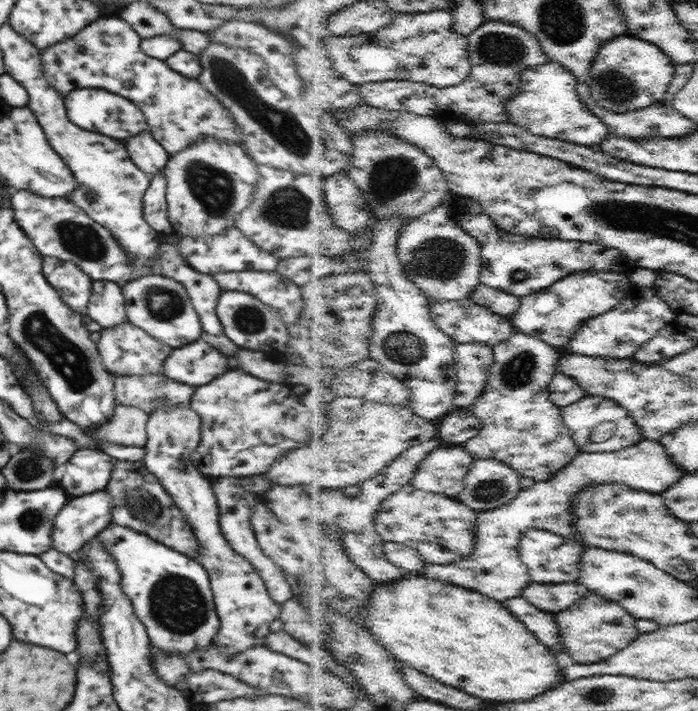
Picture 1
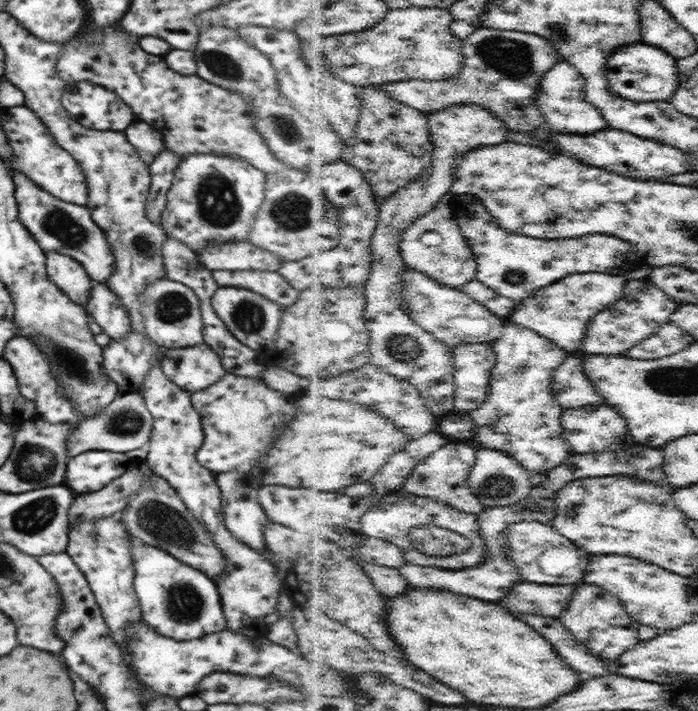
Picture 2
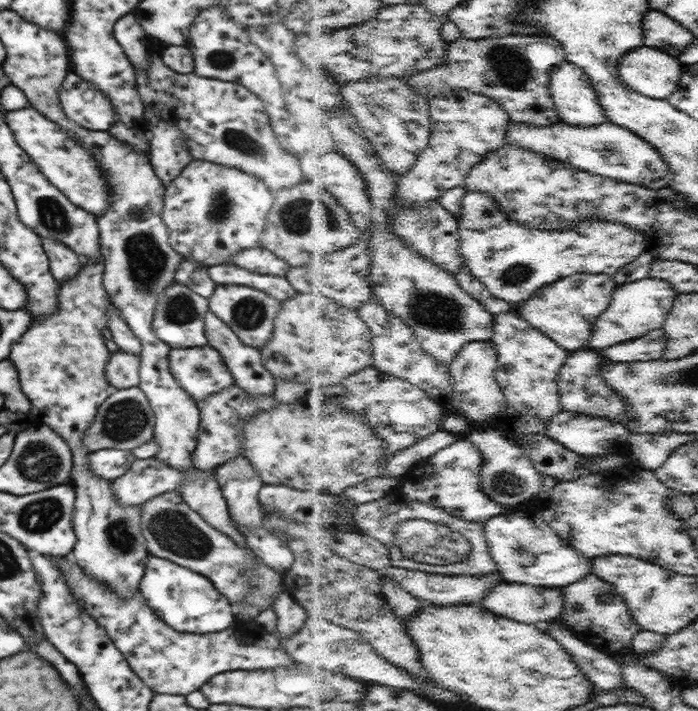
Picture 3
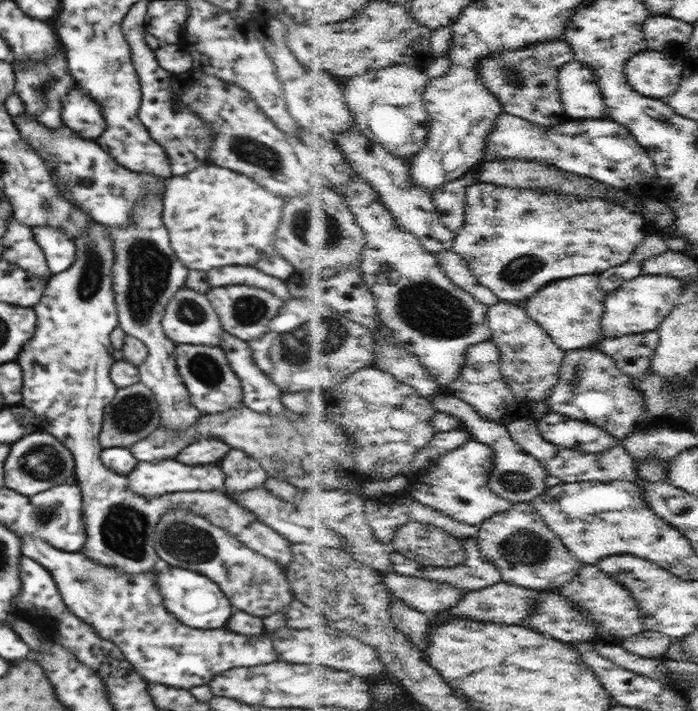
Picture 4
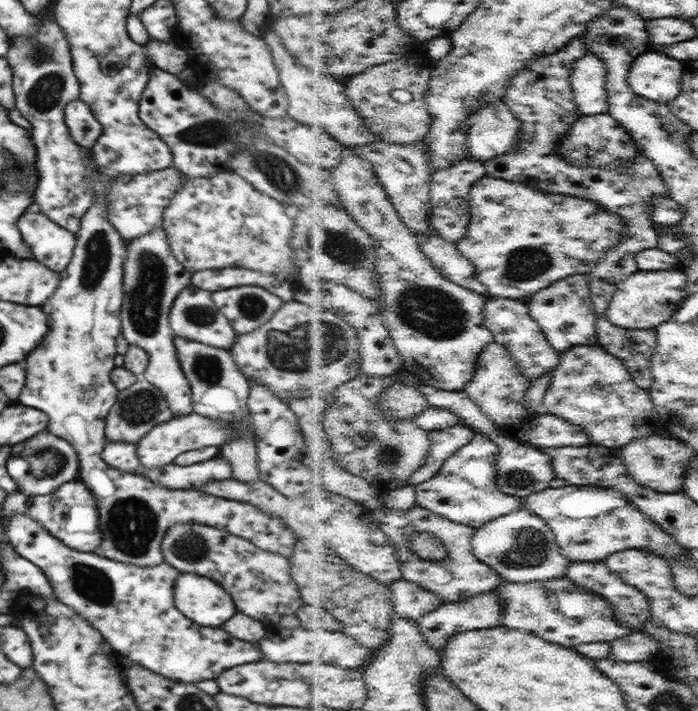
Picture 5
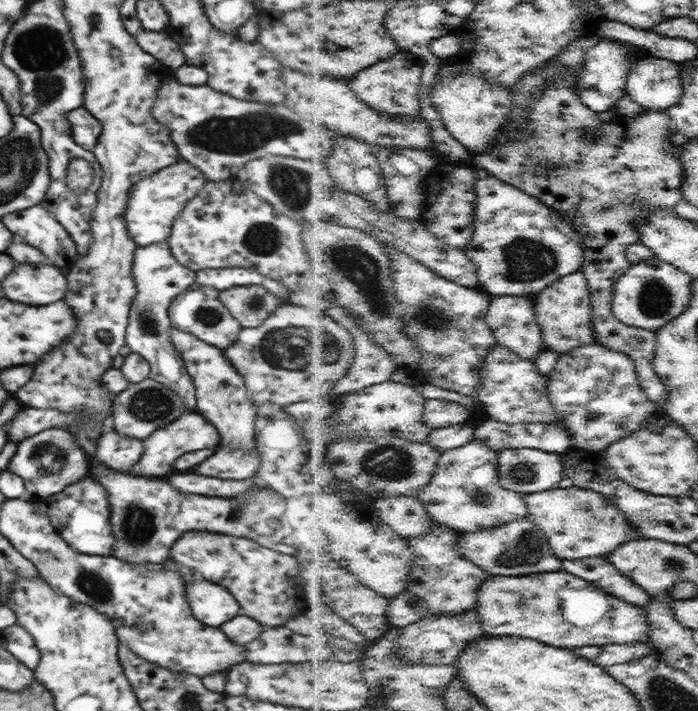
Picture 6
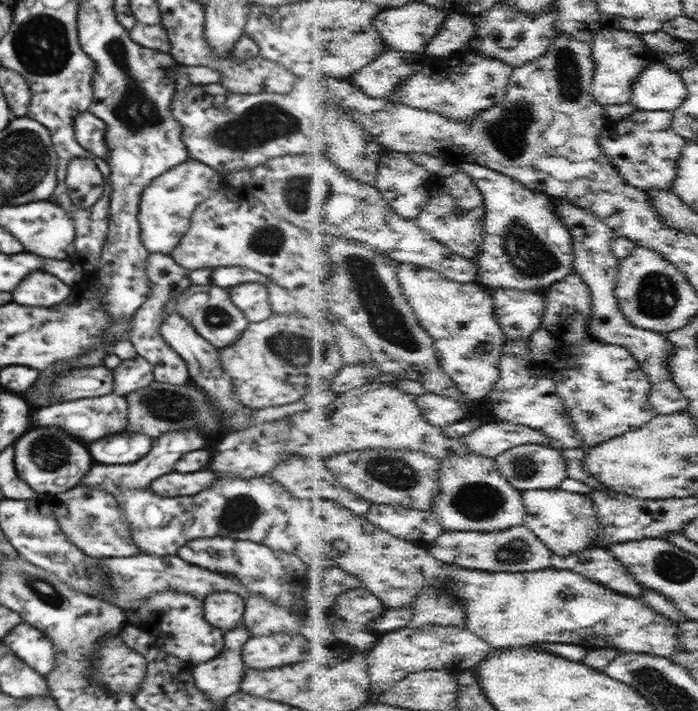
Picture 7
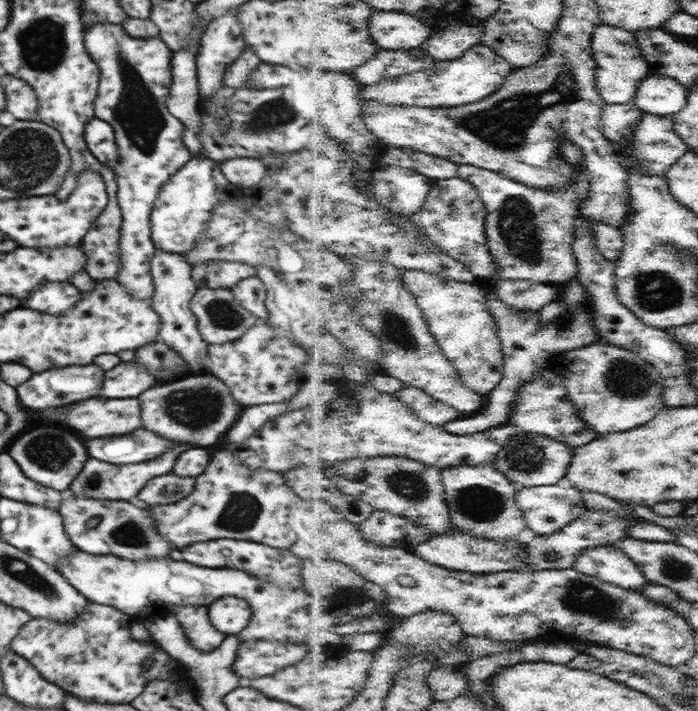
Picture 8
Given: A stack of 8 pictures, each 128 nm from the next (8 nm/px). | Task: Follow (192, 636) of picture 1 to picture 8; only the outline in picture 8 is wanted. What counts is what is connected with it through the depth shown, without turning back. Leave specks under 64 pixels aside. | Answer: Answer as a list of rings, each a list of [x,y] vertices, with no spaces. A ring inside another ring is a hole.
[[[224,596],[208,606],[209,620],[225,636],[238,635],[252,619],[252,609],[245,600],[235,596]]]

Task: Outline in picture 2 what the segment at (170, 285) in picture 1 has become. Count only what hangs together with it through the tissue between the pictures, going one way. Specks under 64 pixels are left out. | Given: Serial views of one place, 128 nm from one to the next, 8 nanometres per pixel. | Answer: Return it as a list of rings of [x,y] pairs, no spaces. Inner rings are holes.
[[[166,278],[146,286],[140,299],[144,331],[153,342],[165,350],[188,348],[204,343],[200,299],[190,287]]]

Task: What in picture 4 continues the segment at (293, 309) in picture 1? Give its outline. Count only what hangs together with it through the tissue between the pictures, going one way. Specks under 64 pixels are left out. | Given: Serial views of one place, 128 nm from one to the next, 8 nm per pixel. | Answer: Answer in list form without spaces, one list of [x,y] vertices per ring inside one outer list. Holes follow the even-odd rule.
[[[238,265],[213,268],[210,272],[203,272],[203,280],[210,285],[210,289],[246,285],[271,292],[283,301],[293,298],[288,291],[286,280],[272,277],[253,266]]]

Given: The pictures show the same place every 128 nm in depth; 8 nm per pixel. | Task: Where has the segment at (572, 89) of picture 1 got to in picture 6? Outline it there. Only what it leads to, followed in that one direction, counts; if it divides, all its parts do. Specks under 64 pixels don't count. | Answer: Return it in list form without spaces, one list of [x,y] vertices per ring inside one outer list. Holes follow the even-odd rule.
[[[604,39],[594,45],[588,55],[586,64],[582,70],[581,97],[585,103],[596,112],[603,113],[616,108],[618,102],[628,96],[628,80],[632,68],[647,53],[638,45],[632,45],[625,41],[615,39]]]

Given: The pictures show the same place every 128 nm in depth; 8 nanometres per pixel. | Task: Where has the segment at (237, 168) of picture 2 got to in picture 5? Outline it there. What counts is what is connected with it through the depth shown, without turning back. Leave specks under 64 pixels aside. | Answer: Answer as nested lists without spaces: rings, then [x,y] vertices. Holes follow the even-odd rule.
[[[222,171],[209,178],[191,178],[178,192],[174,192],[172,203],[165,211],[162,220],[168,244],[173,255],[191,274],[198,270],[210,268],[248,268],[282,279],[296,278],[296,265],[292,262],[292,228],[294,228],[292,213],[278,200],[258,192],[252,184],[243,180],[232,171]]]

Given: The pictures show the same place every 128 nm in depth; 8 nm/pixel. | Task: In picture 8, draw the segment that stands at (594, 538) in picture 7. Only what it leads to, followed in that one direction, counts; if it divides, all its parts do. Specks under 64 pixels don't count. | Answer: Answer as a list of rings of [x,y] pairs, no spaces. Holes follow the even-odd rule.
[[[569,479],[550,486],[524,487],[518,492],[517,499],[529,520],[529,528],[538,535],[556,533],[572,521],[585,517],[587,512],[584,494],[578,488],[574,488],[572,480]]]

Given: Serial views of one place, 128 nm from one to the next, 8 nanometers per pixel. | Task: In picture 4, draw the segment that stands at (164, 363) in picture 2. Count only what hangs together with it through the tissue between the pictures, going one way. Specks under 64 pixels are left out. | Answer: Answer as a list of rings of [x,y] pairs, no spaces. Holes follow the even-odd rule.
[[[180,343],[175,345],[175,355],[176,368],[190,393],[191,403],[202,414],[212,415],[236,409],[243,402],[242,383],[230,367],[222,347]]]

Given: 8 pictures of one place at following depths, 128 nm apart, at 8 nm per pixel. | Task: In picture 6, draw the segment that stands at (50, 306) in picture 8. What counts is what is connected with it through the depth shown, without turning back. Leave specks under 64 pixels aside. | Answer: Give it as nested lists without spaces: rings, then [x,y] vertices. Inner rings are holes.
[[[20,264],[2,284],[4,297],[15,303],[34,306],[62,300],[68,282],[54,264]]]

